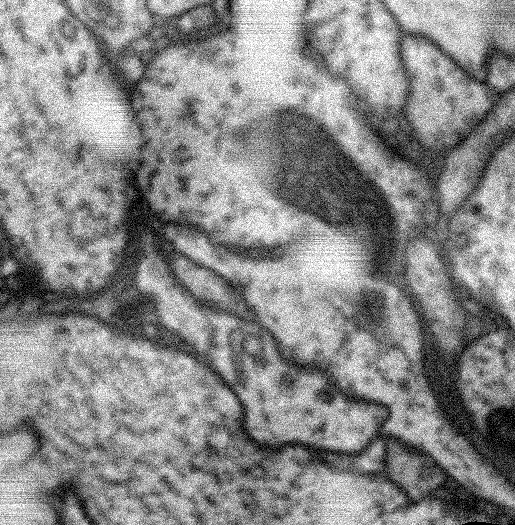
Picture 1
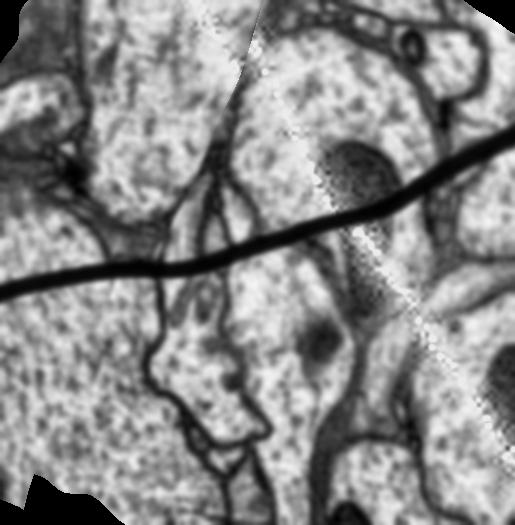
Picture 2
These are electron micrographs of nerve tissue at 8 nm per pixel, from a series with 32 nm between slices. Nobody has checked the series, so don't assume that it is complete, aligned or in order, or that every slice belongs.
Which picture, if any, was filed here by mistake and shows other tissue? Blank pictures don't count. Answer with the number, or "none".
none

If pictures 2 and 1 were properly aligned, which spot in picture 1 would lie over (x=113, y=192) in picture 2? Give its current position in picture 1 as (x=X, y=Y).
(x=70, y=271)

